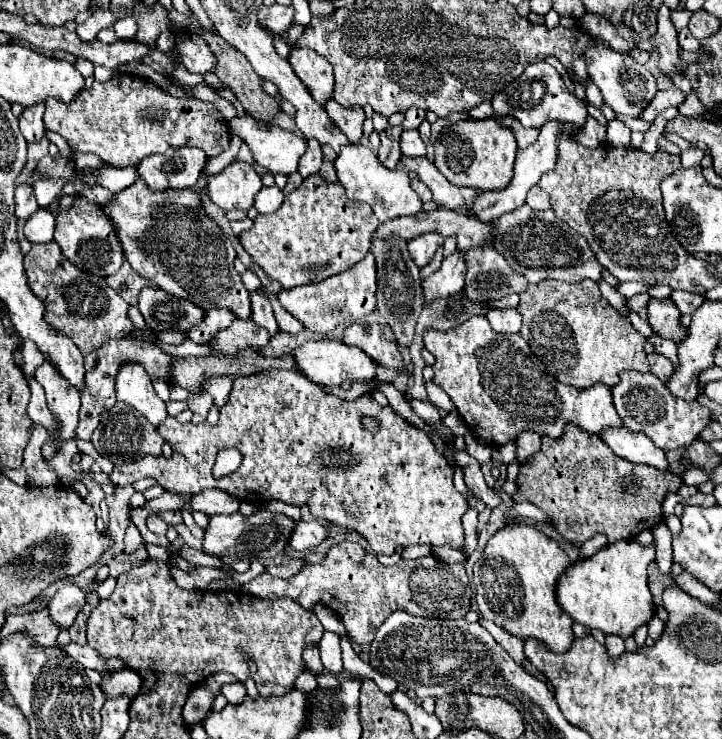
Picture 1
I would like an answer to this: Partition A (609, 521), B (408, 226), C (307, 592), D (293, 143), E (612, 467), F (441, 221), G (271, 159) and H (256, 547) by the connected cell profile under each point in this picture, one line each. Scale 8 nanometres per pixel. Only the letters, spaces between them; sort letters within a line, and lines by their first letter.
A E
B F
C
D G
H

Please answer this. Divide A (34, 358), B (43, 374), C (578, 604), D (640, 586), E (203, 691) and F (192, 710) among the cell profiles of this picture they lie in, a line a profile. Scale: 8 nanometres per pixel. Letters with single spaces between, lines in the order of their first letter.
A
B
C D
E F

